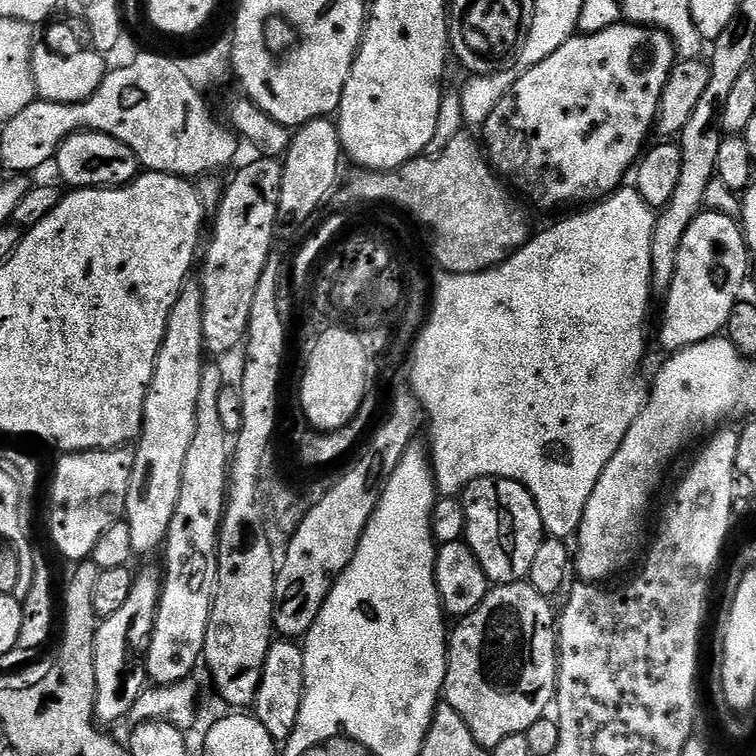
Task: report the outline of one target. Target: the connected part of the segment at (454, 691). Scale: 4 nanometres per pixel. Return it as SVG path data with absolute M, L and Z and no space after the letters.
M521 582L519 584L502 584L493 587L489 591L488 597L480 603L469 614L459 621L460 624L450 636L450 645L448 648L448 683L444 685L443 695L446 697L446 703L458 710L458 714L462 714L462 718L466 722L466 726L470 726L470 734L474 734L474 742L478 742L478 746L486 749L493 749L500 742L505 741L511 736L523 736L528 728L534 726L539 720L545 719L548 707L553 707L556 698L556 682L558 679L558 616L550 605L549 597L543 596L538 590L534 590L531 582Z

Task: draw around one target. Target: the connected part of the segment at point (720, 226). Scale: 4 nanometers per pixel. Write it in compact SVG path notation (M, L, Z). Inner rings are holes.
M701 211L682 238L671 290L663 301L664 325L660 328L660 344L668 348L669 353L679 352L681 348L689 348L701 344L704 340L719 337L728 327L728 319L741 299L740 291L743 290L744 279L748 276L750 253L741 225L737 221L735 224L730 217L723 216L720 212L708 211Z

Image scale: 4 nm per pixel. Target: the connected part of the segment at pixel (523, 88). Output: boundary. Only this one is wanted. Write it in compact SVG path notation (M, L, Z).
M621 22L612 24L601 32L589 32L573 36L562 46L558 46L558 50L554 50L554 54L550 54L542 62L535 64L534 67L521 71L521 76L518 76L514 84L516 97L512 100L512 113L509 114L508 120L500 121L496 120L497 118L492 118L483 125L482 131L488 135L486 152L490 157L493 169L505 181L511 182L513 180L540 208L560 208L563 204L584 206L589 202L599 202L611 196L627 181L624 180L627 176L629 179L630 173L637 167L638 161L646 152L646 145L649 143L649 141L647 142L648 135L654 132L657 127L664 91L668 89L668 81L671 80L672 70L677 63L678 53L672 42L672 37L661 32L659 28L641 27L638 24Z

